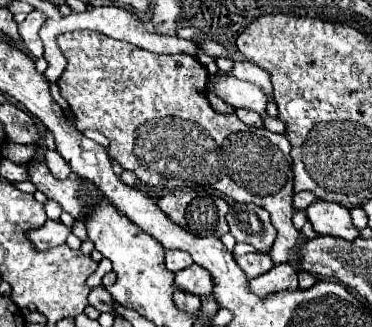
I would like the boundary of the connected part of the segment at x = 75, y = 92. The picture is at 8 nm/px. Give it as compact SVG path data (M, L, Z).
M92 30L62 34L58 46L68 60L68 66L58 80L60 94L70 104L74 126L80 132L102 132L110 140L110 158L124 170L134 172L138 180L150 188L180 190L192 188L194 182L198 186L212 186L236 202L254 202L256 206L266 208L278 230L270 258L274 264L288 262L298 244L300 232L292 224L292 156L290 142L284 134L274 134L266 128L250 128L238 120L236 114L214 112L204 94L210 76L208 70L190 54L154 54Z

